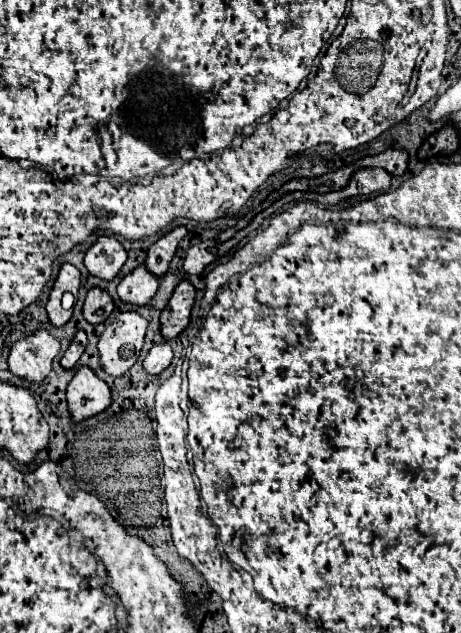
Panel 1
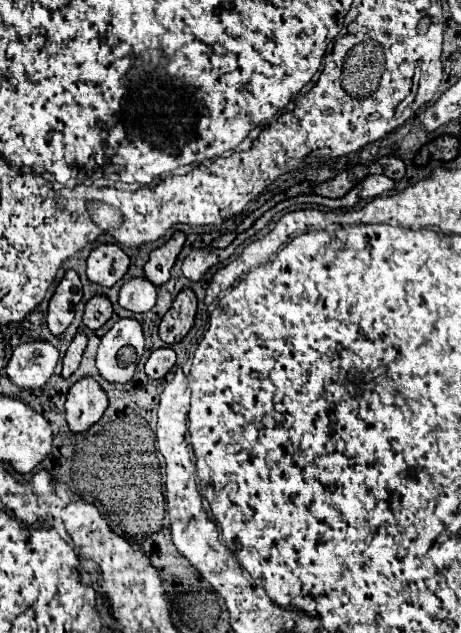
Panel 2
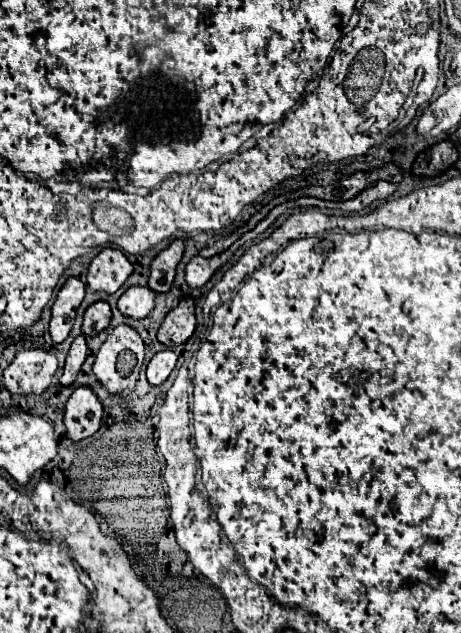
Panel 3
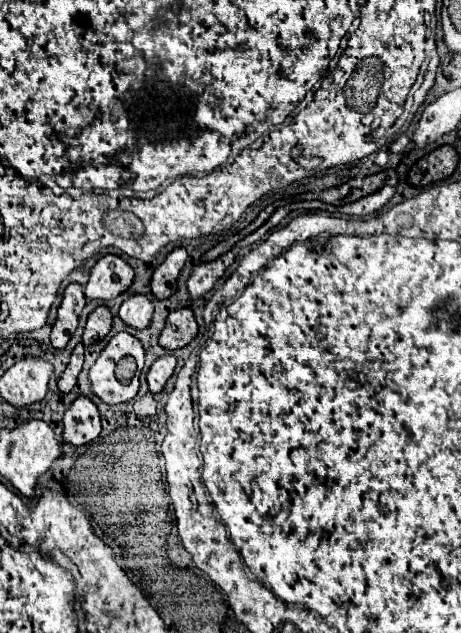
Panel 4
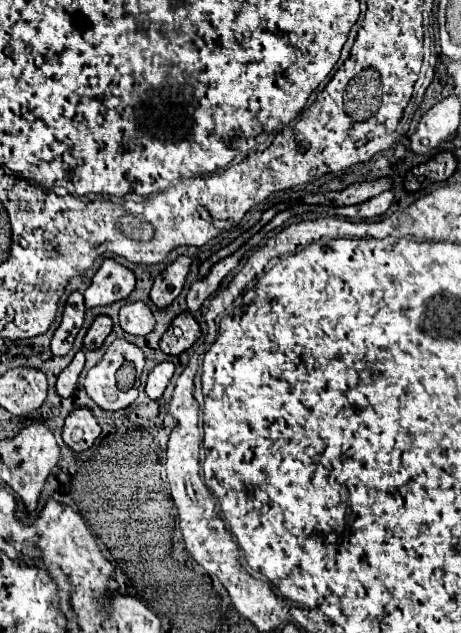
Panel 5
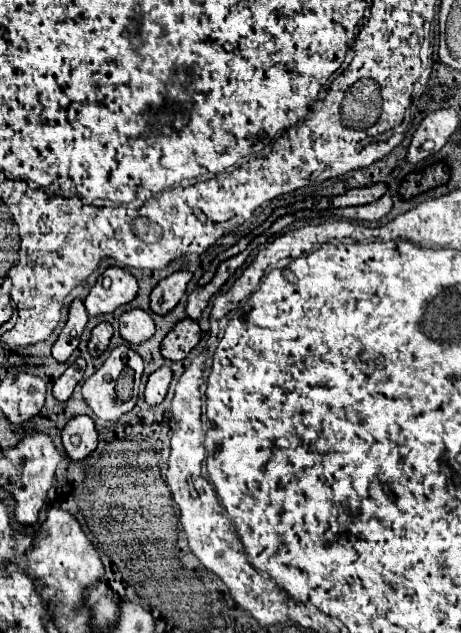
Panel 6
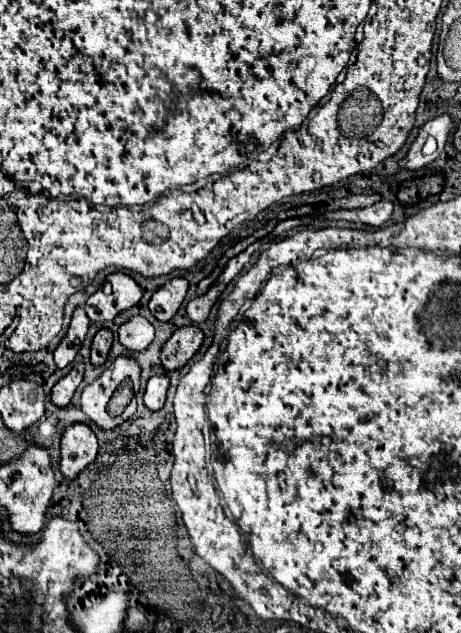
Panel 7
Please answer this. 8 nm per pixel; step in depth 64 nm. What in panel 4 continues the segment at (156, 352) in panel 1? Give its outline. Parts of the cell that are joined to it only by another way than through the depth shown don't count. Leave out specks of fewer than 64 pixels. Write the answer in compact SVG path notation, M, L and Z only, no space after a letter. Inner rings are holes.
M168 354L168 356L158 358L158 360L152 364L150 372L148 372L148 390L150 390L152 394L162 392L166 380L174 374L174 368L176 368L176 358L174 358L174 356Z

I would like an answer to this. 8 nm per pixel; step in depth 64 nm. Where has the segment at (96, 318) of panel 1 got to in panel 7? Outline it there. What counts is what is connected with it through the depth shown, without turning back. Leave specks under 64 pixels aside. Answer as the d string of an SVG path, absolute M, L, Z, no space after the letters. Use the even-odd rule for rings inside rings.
M100 330L100 332L94 336L92 350L90 350L90 352L92 352L90 360L92 360L94 366L102 366L102 364L108 360L108 352L110 352L110 348L112 348L112 340L114 340L114 336L112 336L110 330Z

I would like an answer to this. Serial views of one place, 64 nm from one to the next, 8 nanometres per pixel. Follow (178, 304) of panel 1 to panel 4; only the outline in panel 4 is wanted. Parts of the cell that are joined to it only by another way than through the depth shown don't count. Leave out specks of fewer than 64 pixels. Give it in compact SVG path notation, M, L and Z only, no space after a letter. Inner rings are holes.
M190 308L176 310L168 316L168 322L160 334L160 346L166 350L178 350L190 344L198 334L198 324Z

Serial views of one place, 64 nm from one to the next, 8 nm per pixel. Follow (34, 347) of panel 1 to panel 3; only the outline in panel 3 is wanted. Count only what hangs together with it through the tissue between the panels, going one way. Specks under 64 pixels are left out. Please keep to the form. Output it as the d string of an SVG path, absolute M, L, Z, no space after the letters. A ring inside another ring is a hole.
M38 348L22 350L4 370L2 384L10 394L42 394L50 386L56 368L58 360L54 352L44 352Z

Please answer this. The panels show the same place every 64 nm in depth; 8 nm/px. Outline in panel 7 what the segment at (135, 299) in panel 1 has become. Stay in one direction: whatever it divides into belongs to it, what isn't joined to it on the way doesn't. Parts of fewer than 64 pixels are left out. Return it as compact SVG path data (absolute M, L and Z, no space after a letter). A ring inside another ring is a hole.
M134 316L118 330L118 340L132 352L146 350L154 340L154 326L144 316Z

